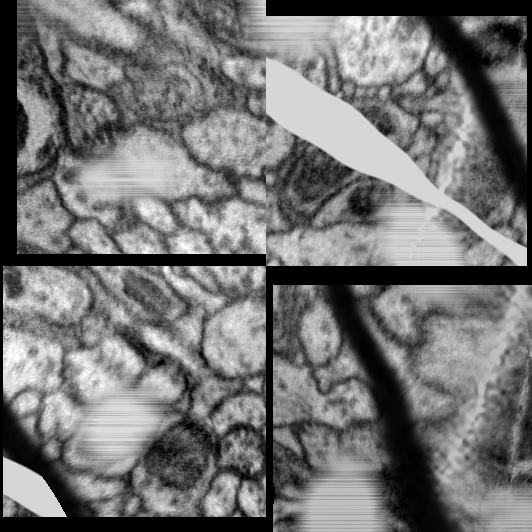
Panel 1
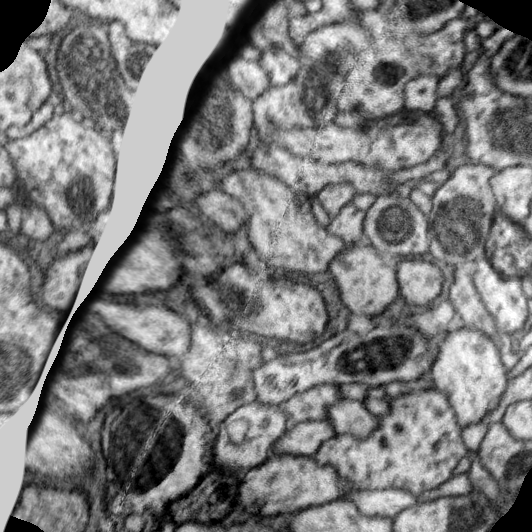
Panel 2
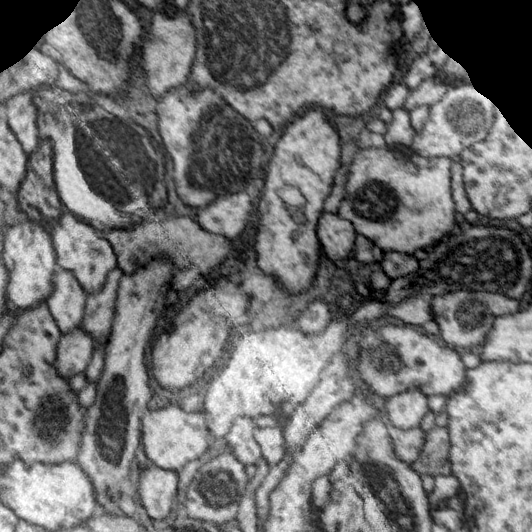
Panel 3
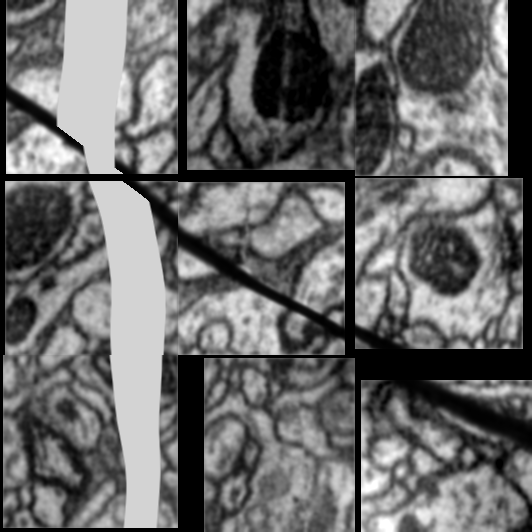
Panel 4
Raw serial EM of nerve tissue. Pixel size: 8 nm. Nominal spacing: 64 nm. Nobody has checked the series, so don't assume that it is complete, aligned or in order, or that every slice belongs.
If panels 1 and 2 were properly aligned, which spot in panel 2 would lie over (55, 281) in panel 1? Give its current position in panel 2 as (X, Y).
(285, 324)

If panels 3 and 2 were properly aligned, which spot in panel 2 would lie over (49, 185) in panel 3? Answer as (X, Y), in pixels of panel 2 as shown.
(189, 497)

